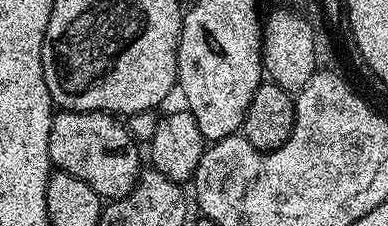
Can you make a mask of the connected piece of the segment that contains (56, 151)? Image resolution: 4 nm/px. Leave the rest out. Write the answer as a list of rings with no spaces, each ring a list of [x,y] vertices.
[[[59,110],[51,117],[49,130],[49,158],[58,171],[73,174],[73,178],[81,178],[89,190],[93,190],[104,201],[120,200],[130,194],[139,180],[141,165],[139,165],[139,148],[131,137],[122,119],[116,118],[110,112],[68,112]]]

